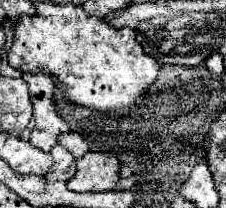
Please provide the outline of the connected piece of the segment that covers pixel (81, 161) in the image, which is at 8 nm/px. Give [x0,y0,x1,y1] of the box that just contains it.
[68,152,120,192]

